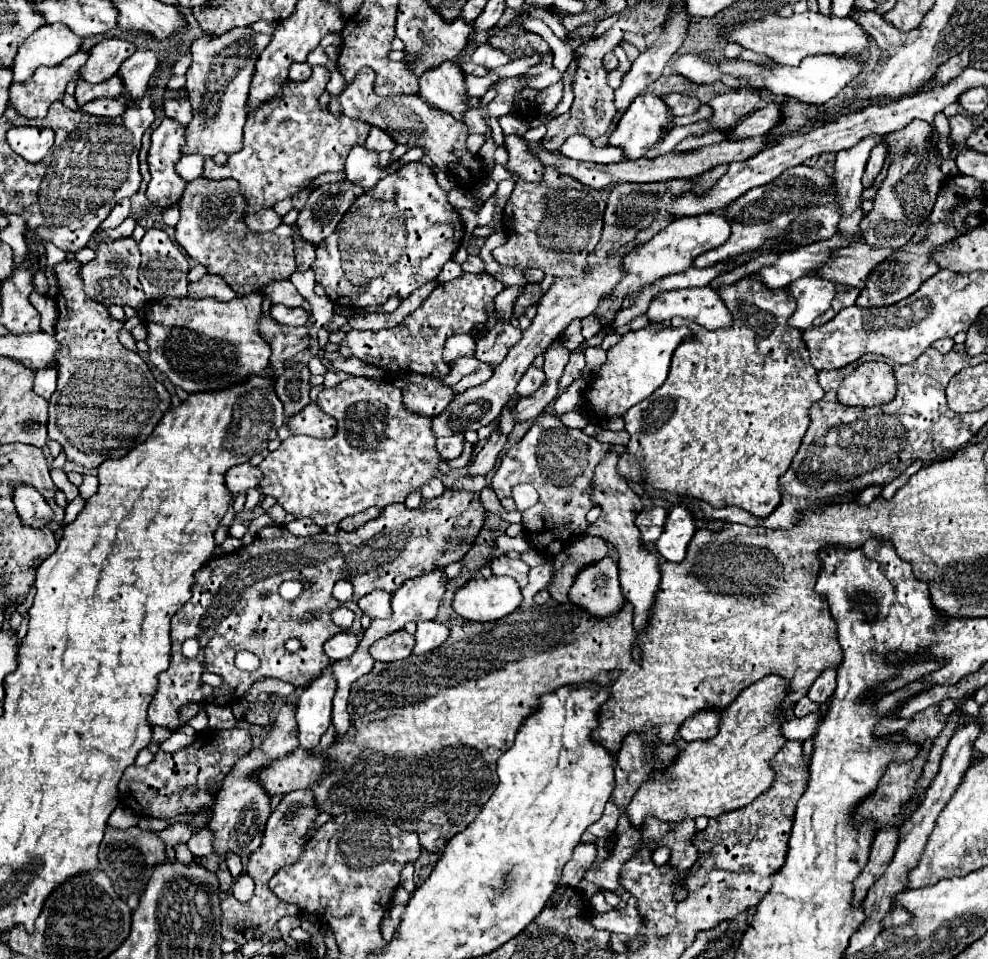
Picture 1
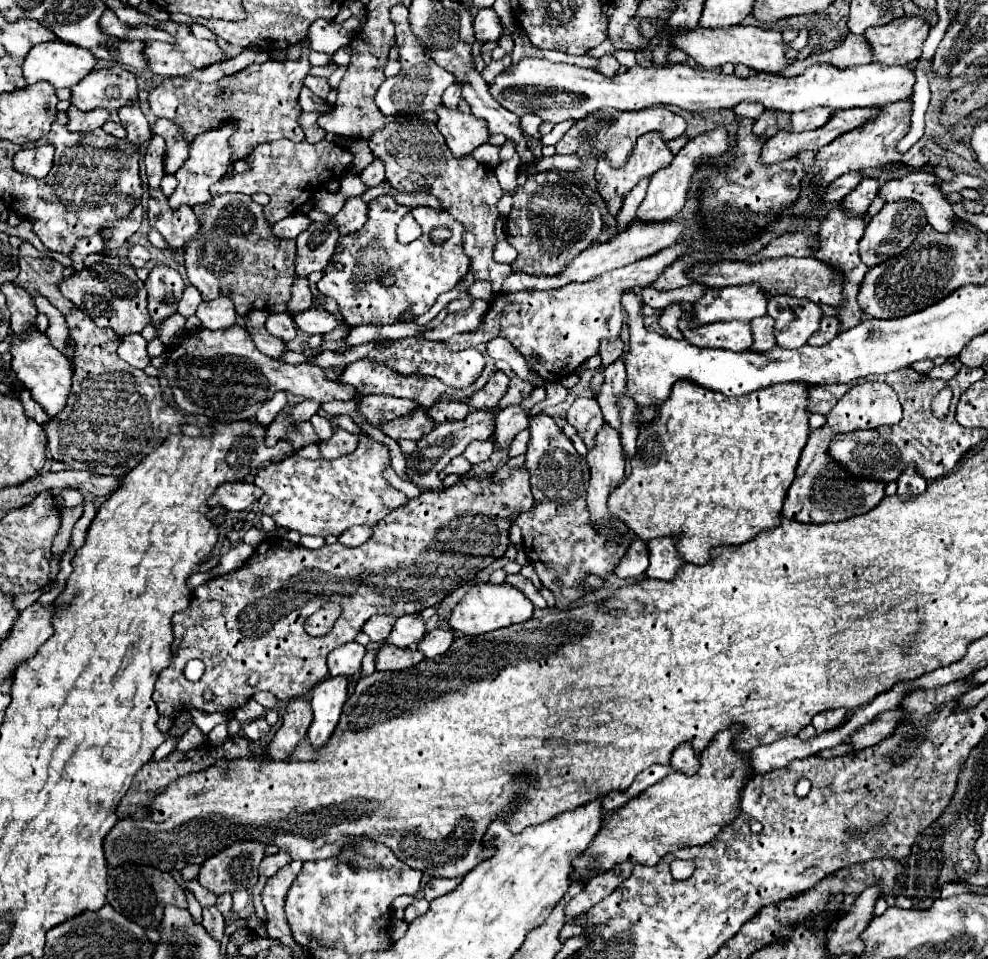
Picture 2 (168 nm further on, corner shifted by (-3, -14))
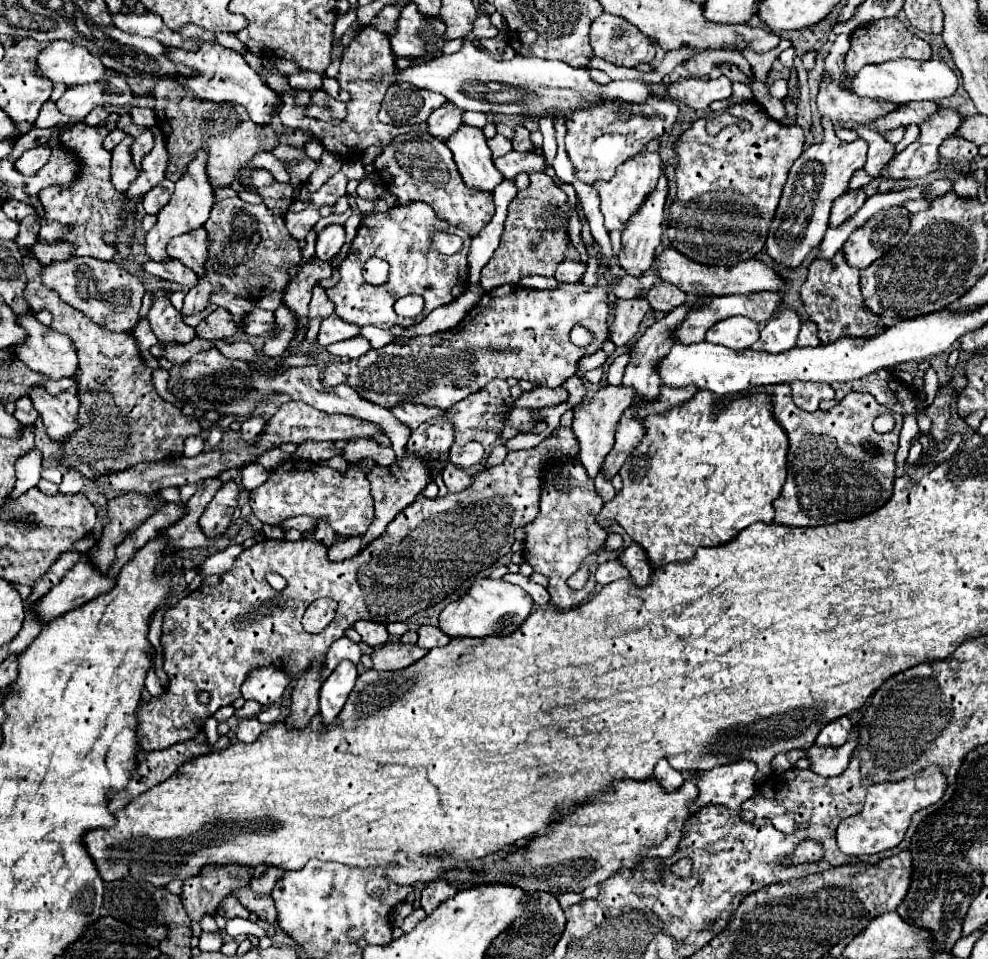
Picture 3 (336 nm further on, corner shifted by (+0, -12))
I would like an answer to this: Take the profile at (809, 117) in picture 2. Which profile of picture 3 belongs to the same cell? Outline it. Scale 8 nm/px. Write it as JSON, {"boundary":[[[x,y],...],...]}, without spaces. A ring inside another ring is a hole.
{"boundary":[[[826,84],[828,88],[820,88],[816,106],[822,118],[830,118],[836,130],[836,136],[842,140],[854,140],[856,134],[850,130],[842,130],[842,122],[854,120],[854,122],[866,122],[872,118],[878,118],[890,110],[896,108],[896,104],[878,104],[874,100],[864,100],[858,96],[850,96],[842,92],[842,88],[834,88],[834,84]]]}

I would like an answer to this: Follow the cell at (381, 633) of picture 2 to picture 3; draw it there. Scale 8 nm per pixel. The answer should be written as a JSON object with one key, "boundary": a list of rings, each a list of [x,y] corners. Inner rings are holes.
{"boundary":[[[358,620],[354,626],[352,626],[360,636],[362,640],[376,648],[376,646],[382,646],[386,640],[388,640],[388,630],[386,630],[386,624],[382,622],[370,622],[370,620]]]}

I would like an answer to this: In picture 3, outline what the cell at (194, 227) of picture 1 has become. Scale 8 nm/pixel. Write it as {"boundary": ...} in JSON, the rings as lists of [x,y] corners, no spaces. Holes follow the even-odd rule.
{"boundary":[[[224,198],[212,206],[210,218],[204,224],[208,232],[208,258],[204,276],[190,288],[184,298],[182,314],[196,314],[210,304],[212,292],[226,290],[244,300],[260,300],[274,292],[284,292],[290,280],[288,270],[298,266],[302,250],[286,232],[284,216],[274,214],[264,204],[246,204],[240,198]]]}

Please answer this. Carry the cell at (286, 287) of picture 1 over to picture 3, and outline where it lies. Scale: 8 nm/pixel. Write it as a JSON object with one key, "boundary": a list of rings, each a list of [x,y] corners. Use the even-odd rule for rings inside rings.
{"boundary":[[[336,314],[328,316],[326,320],[322,320],[320,324],[320,332],[318,332],[318,344],[320,346],[328,346],[332,342],[340,342],[340,340],[348,340],[360,334],[360,328],[354,324],[346,324],[342,318],[338,318]]]}

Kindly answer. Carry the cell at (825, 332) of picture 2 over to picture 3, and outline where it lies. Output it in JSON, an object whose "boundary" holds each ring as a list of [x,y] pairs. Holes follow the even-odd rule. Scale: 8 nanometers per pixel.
{"boundary":[[[806,320],[800,328],[800,336],[798,336],[798,344],[796,346],[818,346],[820,338],[818,338],[818,326],[814,326],[812,320]]]}

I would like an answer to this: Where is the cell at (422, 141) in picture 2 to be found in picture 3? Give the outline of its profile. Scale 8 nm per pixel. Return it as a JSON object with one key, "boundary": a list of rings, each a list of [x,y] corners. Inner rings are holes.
{"boundary":[[[394,138],[390,144],[382,146],[382,152],[374,158],[374,168],[384,188],[396,194],[400,204],[408,204],[412,200],[426,202],[434,208],[438,216],[466,230],[470,236],[478,236],[480,230],[494,216],[492,192],[482,192],[478,188],[466,188],[460,172],[456,170],[450,148],[440,138],[430,138],[430,140]]]}

